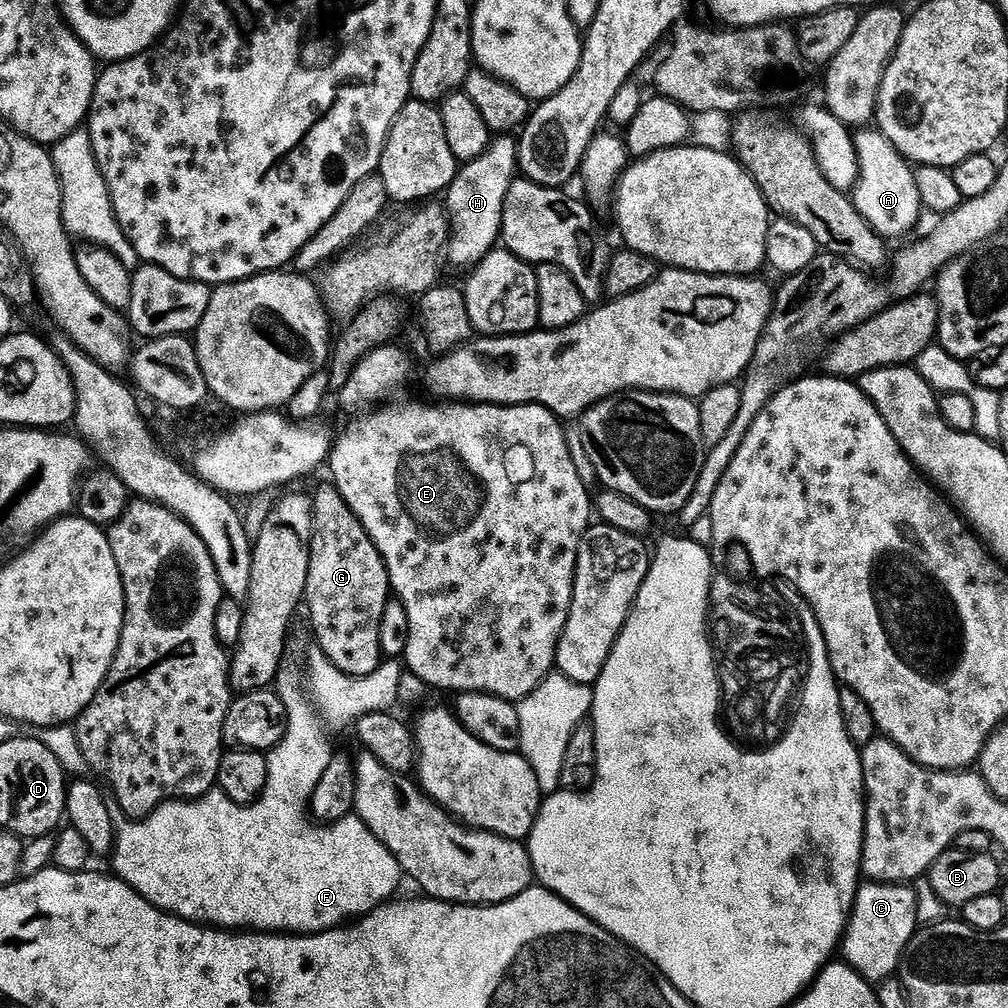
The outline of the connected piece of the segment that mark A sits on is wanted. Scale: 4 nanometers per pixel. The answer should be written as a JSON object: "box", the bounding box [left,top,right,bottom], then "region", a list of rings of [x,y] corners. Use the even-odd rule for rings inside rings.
{"box":[854,130,922,238],"region":[[[878,130],[857,131],[854,139],[860,159],[860,180],[854,189],[854,203],[862,218],[881,238],[904,236],[911,228],[913,231],[920,223],[922,211],[913,165]]]}

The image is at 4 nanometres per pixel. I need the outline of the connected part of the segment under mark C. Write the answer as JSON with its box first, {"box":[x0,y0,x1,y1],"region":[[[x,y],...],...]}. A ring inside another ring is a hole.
{"box":[842,882,918,982],"region":[[[864,882],[856,890],[856,900],[852,904],[852,914],[848,918],[848,927],[842,937],[843,963],[850,965],[862,978],[869,982],[887,980],[897,975],[900,959],[908,949],[912,936],[918,930],[916,924],[916,892],[908,884],[879,884]]]}

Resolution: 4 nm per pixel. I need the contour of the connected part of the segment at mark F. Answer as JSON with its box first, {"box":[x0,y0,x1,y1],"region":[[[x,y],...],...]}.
{"box":[106,754,402,936],"region":[[[280,754],[268,756],[266,790],[254,804],[235,804],[230,802],[230,798],[226,798],[224,792],[213,790],[205,796],[197,796],[195,800],[174,800],[162,804],[144,819],[130,822],[129,817],[121,813],[116,799],[106,799],[106,810],[110,810],[110,818],[116,821],[116,847],[110,857],[110,863],[116,867],[115,875],[129,888],[133,888],[139,896],[149,900],[155,908],[171,912],[173,916],[178,916],[182,920],[190,920],[201,926],[215,926],[220,930],[251,930],[257,934],[315,936],[317,932],[328,932],[332,928],[339,928],[345,922],[373,912],[381,904],[389,903],[399,893],[396,891],[400,888],[400,880],[402,881],[402,869],[398,858],[390,854],[387,846],[368,829],[366,822],[362,822],[355,814],[344,816],[333,824],[313,822],[310,819],[310,805],[314,790],[320,781],[319,771],[300,772],[299,766],[292,764],[290,757],[276,755]]]}

